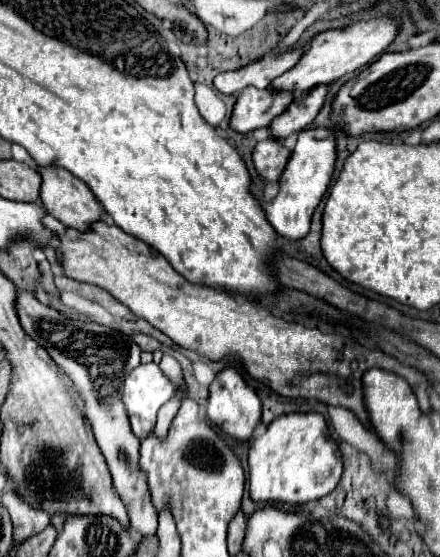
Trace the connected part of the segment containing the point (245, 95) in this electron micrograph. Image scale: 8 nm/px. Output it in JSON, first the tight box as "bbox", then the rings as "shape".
{"bbox":[230,87,292,133],"shape":[[[246,87],[232,111],[230,127],[238,133],[250,133],[258,127],[268,127],[292,103],[290,91],[270,91]]]}

